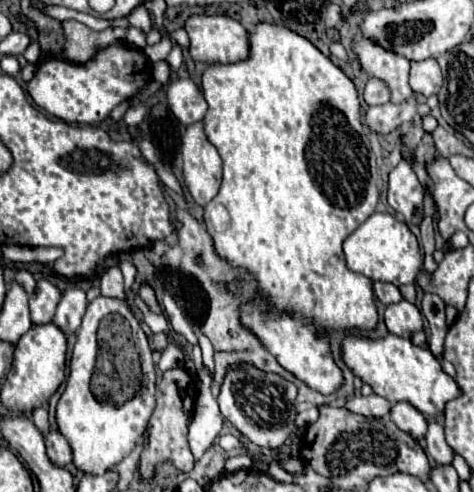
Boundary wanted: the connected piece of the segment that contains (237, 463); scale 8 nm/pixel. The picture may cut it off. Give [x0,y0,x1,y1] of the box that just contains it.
[225,454,253,472]

